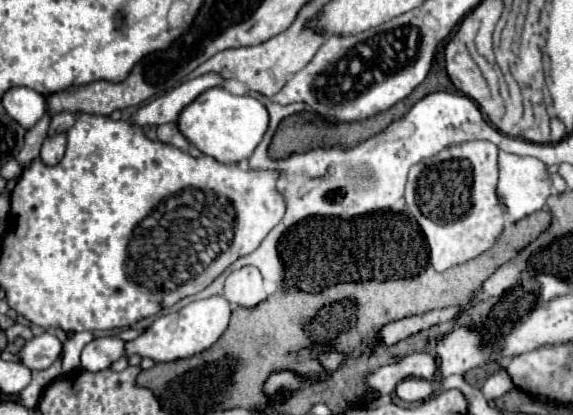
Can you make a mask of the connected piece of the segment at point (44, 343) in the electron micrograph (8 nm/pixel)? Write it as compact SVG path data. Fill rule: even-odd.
M44 332L24 342L22 350L18 352L18 358L30 370L44 370L60 356L60 352L62 344L58 342L58 338L52 332Z

